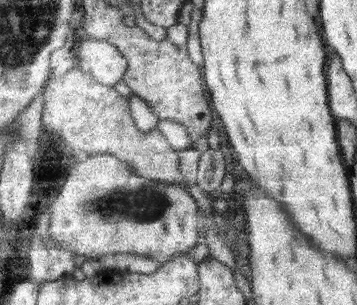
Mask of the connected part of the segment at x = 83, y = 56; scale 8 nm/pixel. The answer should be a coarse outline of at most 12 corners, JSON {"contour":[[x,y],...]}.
{"contour":[[79,41],[78,67],[102,85],[118,85],[126,56],[112,43]]}

